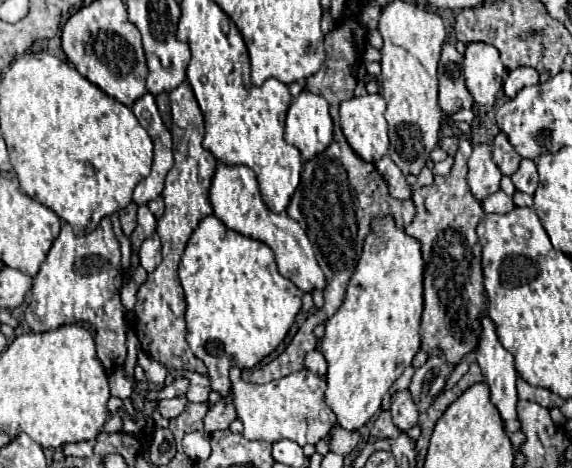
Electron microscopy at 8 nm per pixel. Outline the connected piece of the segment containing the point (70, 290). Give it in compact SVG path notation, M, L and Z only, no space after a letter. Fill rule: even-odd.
M110 217L102 219L98 227L84 235L76 237L72 233L72 227L68 223L62 225L62 231L58 239L52 243L46 261L42 263L38 275L34 277L32 283L32 307L30 313L26 315L26 323L32 331L42 333L42 331L52 331L58 329L60 325L66 323L90 323L92 325L92 335L96 341L96 351L102 367L110 373L112 369L118 369L124 365L126 359L126 327L124 327L124 307L120 303L120 287L124 283L124 273L122 273L122 255L120 255L120 243L114 235L112 221Z

